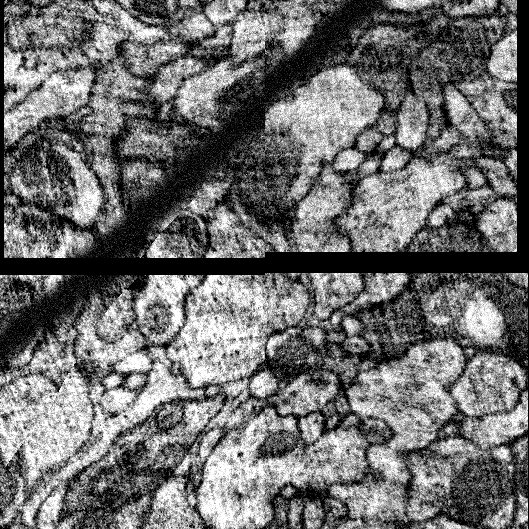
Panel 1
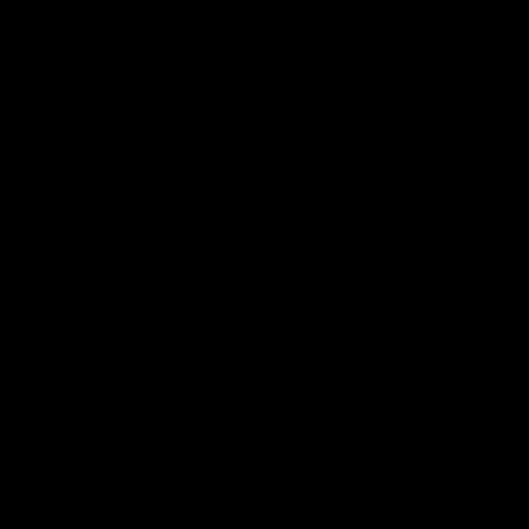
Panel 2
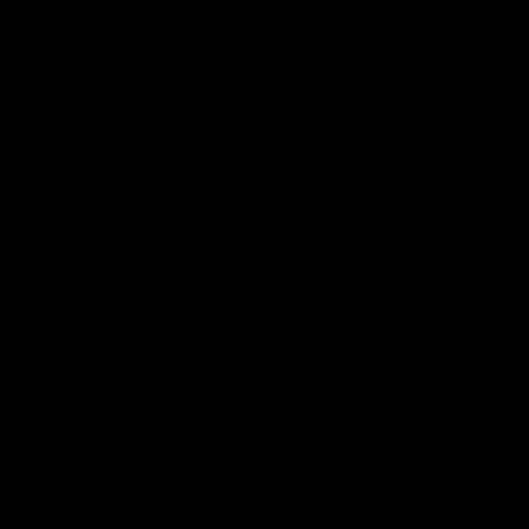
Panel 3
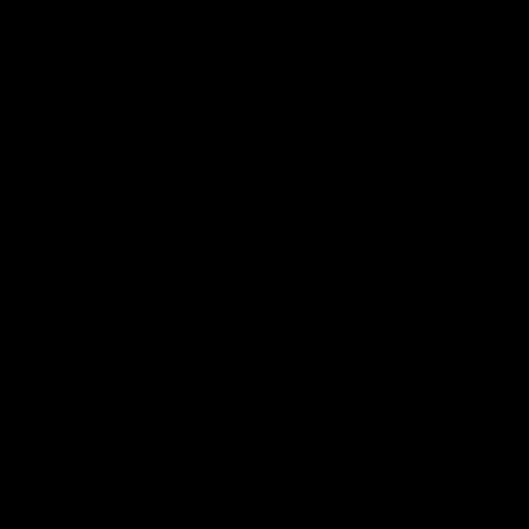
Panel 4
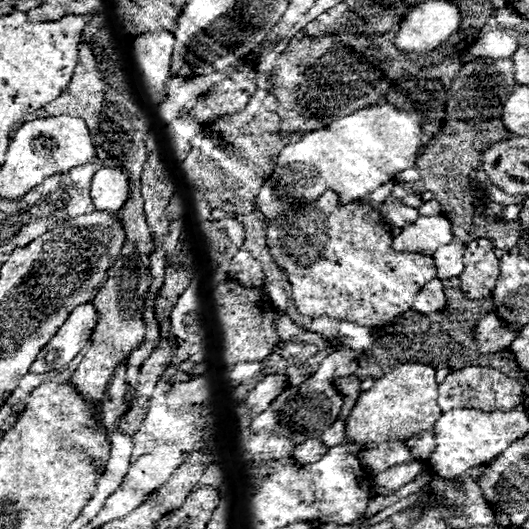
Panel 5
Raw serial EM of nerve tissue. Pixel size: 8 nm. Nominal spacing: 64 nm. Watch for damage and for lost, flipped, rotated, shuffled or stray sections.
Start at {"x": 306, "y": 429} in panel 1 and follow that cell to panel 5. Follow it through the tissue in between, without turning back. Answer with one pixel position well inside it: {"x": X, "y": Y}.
{"x": 309, "y": 452}

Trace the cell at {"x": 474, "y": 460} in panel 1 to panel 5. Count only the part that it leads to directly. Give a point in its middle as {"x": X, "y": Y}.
{"x": 457, "y": 506}

